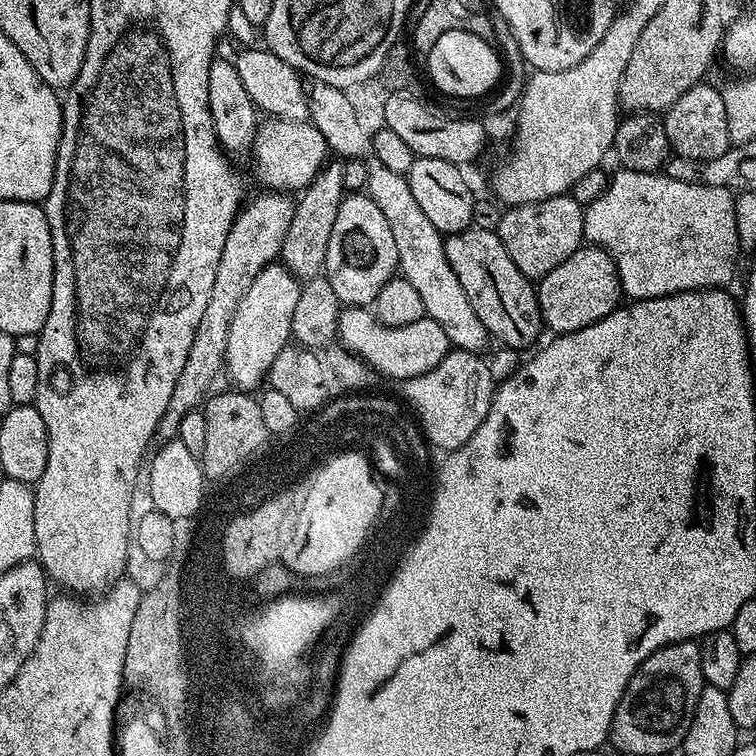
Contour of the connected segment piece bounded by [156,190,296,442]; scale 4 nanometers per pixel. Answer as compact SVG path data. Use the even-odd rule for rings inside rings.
M268 190L263 193L265 196L260 196L257 200L249 199L243 205L241 212L236 216L236 220L230 226L230 234L226 234L226 246L222 246L222 258L218 258L218 270L214 274L214 286L210 286L210 298L206 298L206 310L202 310L202 319L198 321L198 330L194 330L194 342L190 342L190 354L186 354L186 366L182 366L182 374L178 374L178 382L174 386L174 394L170 394L170 406L166 406L166 414L162 414L160 425L156 428L156 436L161 441L177 439L180 424L186 418L186 414L201 407L202 401L205 399L208 387L216 380L216 375L221 375L224 368L224 355L226 354L226 338L230 338L230 322L234 322L234 310L238 310L238 302L242 302L242 294L246 294L246 290L250 290L250 282L254 282L254 278L258 278L258 274L268 264L277 263L280 260L280 251L282 250L282 242L286 242L286 230L290 230L290 218L294 218L294 210L296 205L291 195Z

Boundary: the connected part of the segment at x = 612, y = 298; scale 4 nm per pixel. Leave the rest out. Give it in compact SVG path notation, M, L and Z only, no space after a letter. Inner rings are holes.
M582 246L562 266L554 266L538 282L540 318L543 327L553 334L582 330L621 307L622 293L614 258L606 250Z

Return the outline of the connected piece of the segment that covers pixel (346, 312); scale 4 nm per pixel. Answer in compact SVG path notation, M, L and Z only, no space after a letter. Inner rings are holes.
M345 307L340 314L338 340L347 351L353 352L356 357L373 373L389 376L393 382L409 380L415 376L426 374L434 370L446 358L450 345L446 338L446 330L438 326L428 316L423 316L418 322L410 322L406 326L386 326L367 307Z

